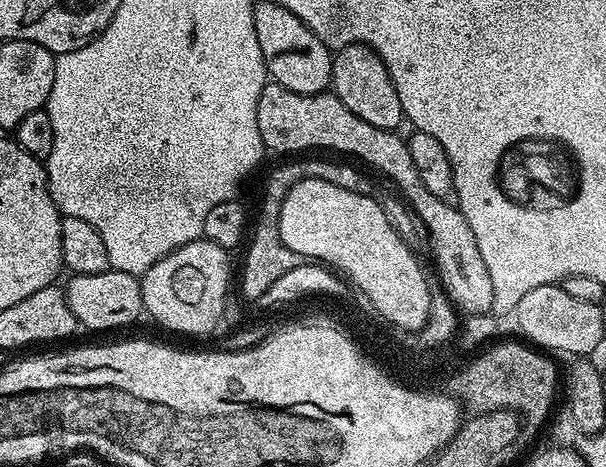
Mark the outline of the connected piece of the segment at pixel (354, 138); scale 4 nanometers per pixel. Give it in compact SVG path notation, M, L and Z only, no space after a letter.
M268 83L261 91L261 99L257 99L257 131L261 131L264 150L275 153L293 153L289 155L299 155L302 149L336 149L339 153L348 153L348 158L356 162L364 161L367 165L372 165L379 173L384 173L387 177L395 180L397 188L403 192L405 200L411 204L413 212L419 216L421 224L427 228L427 237L431 240L431 253L435 256L437 276L442 282L446 294L450 298L453 306L458 307L464 314L491 313L493 303L493 283L489 279L489 271L485 267L485 259L481 259L481 250L477 247L477 239L473 239L473 231L465 219L465 215L455 205L441 203L441 199L435 198L433 194L421 183L421 175L417 175L417 166L413 164L412 157L409 156L409 147L406 140L398 132L373 127L373 123L365 123L365 119L357 119L341 99L335 97L334 92L324 91L313 95L297 95L285 87L274 83Z

